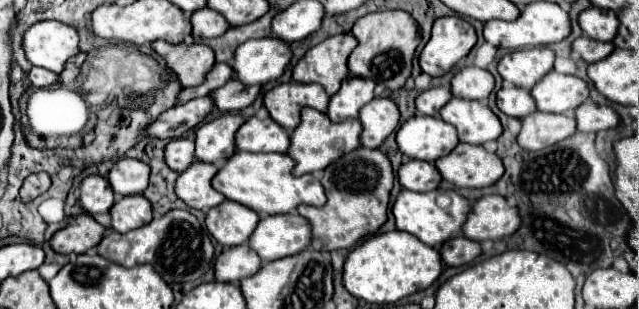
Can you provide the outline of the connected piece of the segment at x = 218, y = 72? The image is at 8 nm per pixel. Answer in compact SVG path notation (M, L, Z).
M215 63L213 69L209 71L207 79L197 85L197 87L189 87L189 89L183 89L179 93L179 101L189 101L189 99L195 99L195 97L203 97L203 95L209 95L211 91L219 89L221 85L225 85L229 79L233 77L233 69L229 63Z

